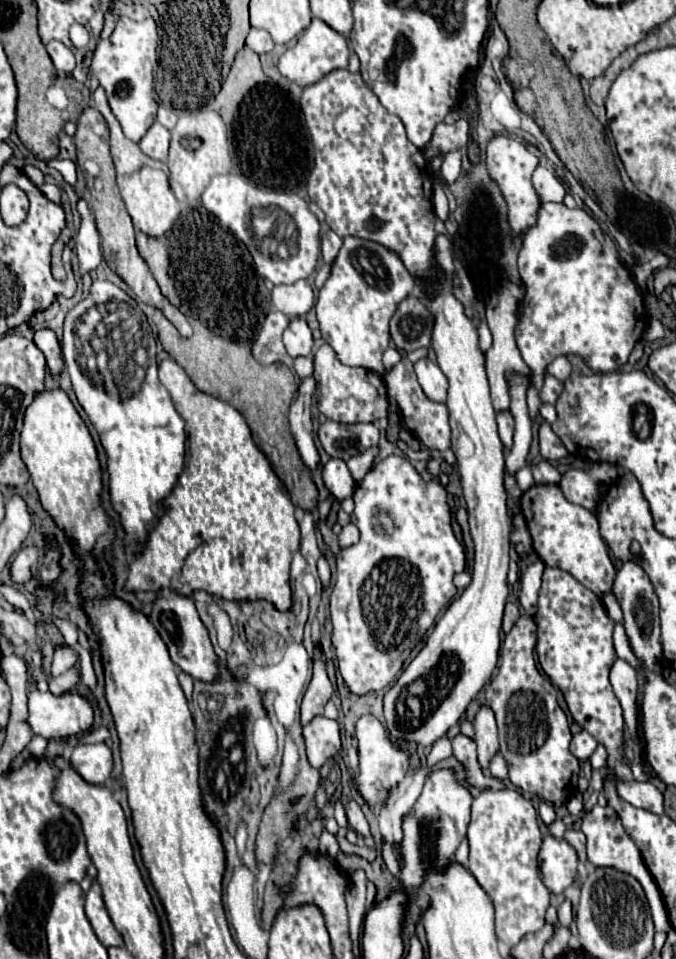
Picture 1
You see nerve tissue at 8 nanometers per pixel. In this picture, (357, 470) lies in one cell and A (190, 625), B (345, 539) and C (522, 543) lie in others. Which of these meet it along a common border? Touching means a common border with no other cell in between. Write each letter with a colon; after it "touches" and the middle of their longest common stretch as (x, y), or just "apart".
A: apart
B: apart
C: apart

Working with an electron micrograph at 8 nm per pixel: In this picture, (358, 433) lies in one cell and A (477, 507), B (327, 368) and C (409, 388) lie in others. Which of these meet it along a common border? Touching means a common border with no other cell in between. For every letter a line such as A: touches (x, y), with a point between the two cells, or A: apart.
A: apart
B: touches (348, 424)
C: apart

